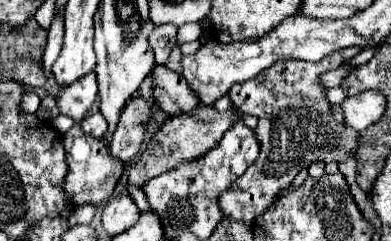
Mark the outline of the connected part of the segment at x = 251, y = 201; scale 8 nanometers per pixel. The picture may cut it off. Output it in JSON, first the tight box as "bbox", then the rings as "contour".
{"bbox":[218,47,362,225],"contour":[[[346,47],[316,63],[302,59],[278,61],[254,79],[232,85],[228,93],[232,105],[244,115],[258,117],[254,135],[260,143],[260,155],[254,161],[254,167],[248,167],[246,173],[220,195],[218,203],[226,217],[252,225],[270,207],[278,191],[286,187],[302,169],[308,169],[312,163],[342,163],[356,157],[360,149],[360,133],[334,119],[332,105],[326,97],[328,89],[322,85],[320,75],[340,67],[360,51],[362,47]]]}

